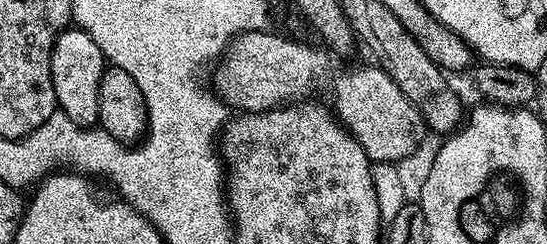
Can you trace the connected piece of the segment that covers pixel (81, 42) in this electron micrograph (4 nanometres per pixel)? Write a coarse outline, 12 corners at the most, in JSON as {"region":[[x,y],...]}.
{"region":[[66,28],[53,42],[57,110],[93,128],[107,67],[87,32]]}

